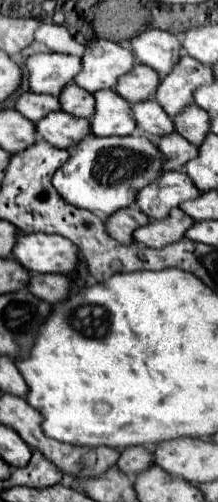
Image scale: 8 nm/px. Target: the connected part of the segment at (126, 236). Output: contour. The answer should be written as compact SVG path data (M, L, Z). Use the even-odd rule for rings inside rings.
M129 206L129 208L123 208L115 214L111 214L107 218L107 230L109 234L119 242L119 244L133 244L133 232L145 224L149 224L149 218L139 210L139 206Z

